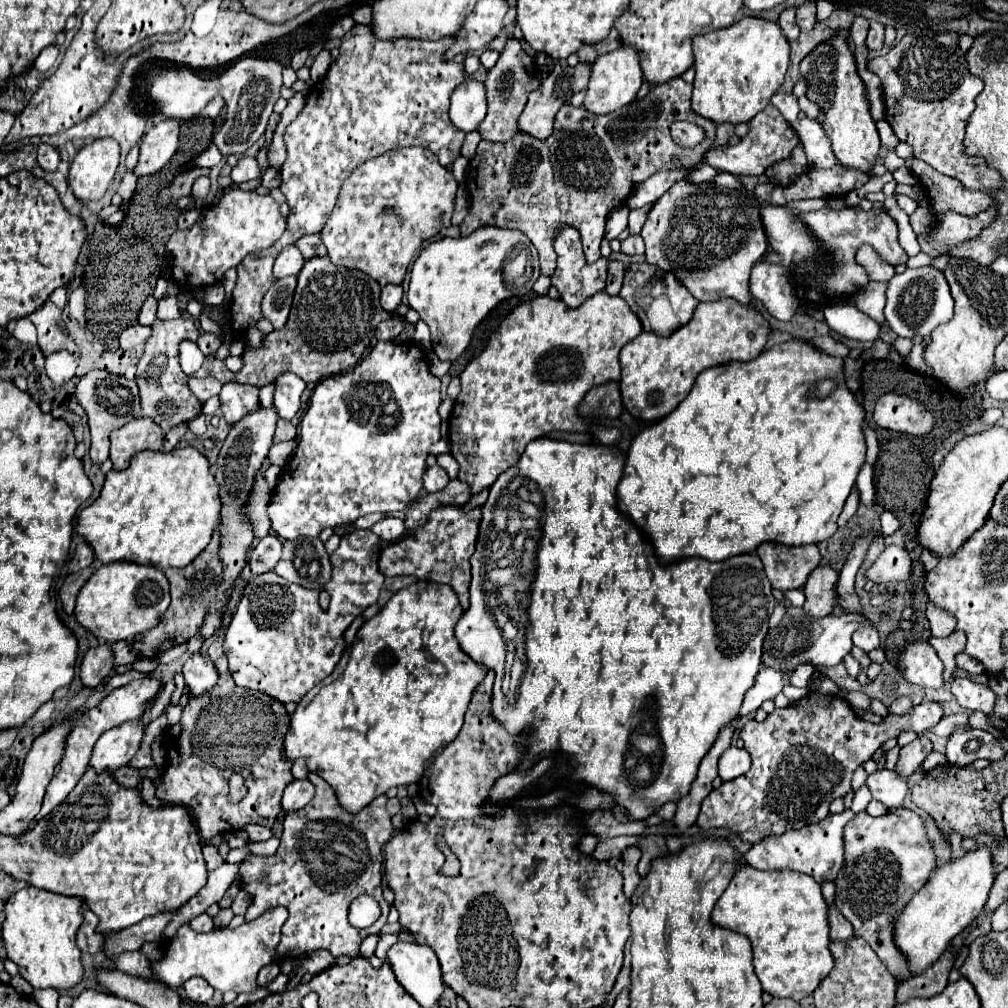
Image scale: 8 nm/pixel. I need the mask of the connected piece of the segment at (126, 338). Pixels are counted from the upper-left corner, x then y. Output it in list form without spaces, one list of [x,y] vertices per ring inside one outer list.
[[[131,325],[131,327],[127,327],[127,329],[121,333],[119,345],[121,345],[121,349],[135,349],[135,347],[141,345],[149,335],[151,335],[151,327]]]

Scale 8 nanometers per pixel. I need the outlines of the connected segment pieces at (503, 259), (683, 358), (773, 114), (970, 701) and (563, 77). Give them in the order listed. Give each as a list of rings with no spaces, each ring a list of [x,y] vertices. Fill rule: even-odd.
[[[479,227],[479,229],[475,229],[469,237],[457,237],[457,239],[453,239],[453,237],[445,237],[445,239],[439,239],[439,241],[435,241],[435,243],[429,243],[427,249],[423,249],[423,251],[419,253],[419,257],[417,257],[417,261],[413,263],[413,269],[411,269],[411,283],[409,283],[409,293],[407,293],[407,297],[409,297],[409,307],[415,309],[415,311],[421,315],[421,319],[429,325],[429,329],[431,329],[433,351],[437,353],[439,359],[443,359],[443,361],[455,361],[455,359],[467,349],[467,345],[469,345],[469,341],[471,341],[471,335],[473,335],[473,331],[477,329],[477,325],[489,315],[489,311],[491,311],[497,303],[501,303],[503,299],[509,299],[509,297],[513,297],[513,295],[523,295],[523,293],[527,293],[527,291],[531,289],[531,285],[537,281],[539,273],[537,273],[537,267],[533,267],[533,261],[531,261],[531,259],[537,259],[537,257],[535,257],[535,247],[531,245],[531,241],[527,243],[527,239],[529,239],[529,237],[527,237],[525,233],[515,231],[515,229]],[[519,245],[525,245],[525,249],[527,249],[527,261],[531,261],[531,267],[529,267],[529,263],[527,263],[527,265],[525,265],[525,271],[521,271],[521,275],[515,275],[515,273],[509,273],[509,271],[507,271],[507,263],[511,261],[513,253],[519,253],[519,251],[517,251]]]
[[[715,299],[709,303],[701,303],[691,321],[683,327],[679,327],[675,333],[667,337],[659,337],[655,333],[641,333],[633,341],[629,341],[621,349],[621,399],[627,411],[635,419],[643,421],[657,421],[669,415],[691,391],[697,375],[705,371],[707,367],[715,367],[727,361],[751,361],[757,357],[771,335],[769,321],[759,313],[755,305],[739,305],[731,299]]]
[[[767,105],[761,113],[757,113],[749,121],[749,127],[751,127],[751,131],[741,139],[739,145],[713,147],[713,149],[709,149],[707,155],[703,155],[703,161],[707,165],[715,167],[717,171],[727,171],[731,175],[761,175],[769,165],[789,157],[791,149],[799,143],[799,137],[793,131],[793,127],[785,121],[785,117],[773,105]]]
[[[955,677],[951,683],[951,693],[955,695],[955,699],[959,701],[961,707],[971,709],[971,711],[983,711],[985,715],[989,715],[993,711],[993,703],[995,703],[995,693],[989,687],[977,685],[971,679],[961,679]]]
[[[579,61],[577,65],[569,67],[569,65],[555,65],[553,71],[549,73],[547,79],[541,81],[541,87],[537,91],[533,91],[529,95],[529,101],[523,109],[523,115],[519,117],[519,131],[529,133],[537,139],[547,139],[553,133],[553,123],[555,123],[555,115],[561,109],[561,105],[565,105],[573,93],[583,91],[589,85],[589,77],[591,77],[591,63],[589,61]]]

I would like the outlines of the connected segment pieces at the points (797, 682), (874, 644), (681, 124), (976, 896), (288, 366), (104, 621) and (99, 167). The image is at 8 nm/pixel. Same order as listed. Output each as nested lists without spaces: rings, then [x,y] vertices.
[[[810,663],[799,665],[793,674],[793,677],[791,677],[791,685],[798,688],[807,687],[809,678],[815,671],[816,667]]]
[[[871,625],[861,627],[861,629],[859,629],[859,631],[855,631],[855,635],[853,635],[853,645],[857,645],[859,649],[863,649],[865,653],[869,653],[869,651],[877,649],[877,647],[881,645],[877,629],[871,629]]]
[[[675,121],[675,125],[671,125],[671,137],[679,147],[687,147],[693,149],[695,145],[703,143],[705,133],[703,129],[699,129],[695,123],[687,123],[687,121]]]
[[[991,845],[971,849],[963,857],[951,859],[943,867],[935,869],[935,873],[929,877],[923,889],[913,895],[895,923],[895,943],[909,959],[911,975],[921,973],[931,963],[935,963],[947,949],[949,941],[973,923],[973,919],[981,913],[993,883],[995,859],[991,853]]]
[[[329,257],[305,261],[297,277],[297,289],[285,327],[265,335],[261,347],[245,347],[241,355],[243,367],[235,373],[235,381],[261,387],[273,383],[279,373],[291,371],[305,383],[315,383],[349,371],[369,347],[377,325],[397,317],[379,305],[379,293],[379,283],[367,277],[367,273],[343,269],[331,263]]]
[[[129,561],[101,565],[77,595],[75,615],[95,637],[109,641],[131,641],[135,635],[153,629],[169,607],[169,581],[161,569]]]
[[[95,139],[83,145],[69,167],[69,189],[81,201],[95,201],[105,195],[119,167],[119,143]]]

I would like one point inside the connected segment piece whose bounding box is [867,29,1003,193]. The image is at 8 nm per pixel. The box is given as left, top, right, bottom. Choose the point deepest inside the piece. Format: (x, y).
(929, 93)

